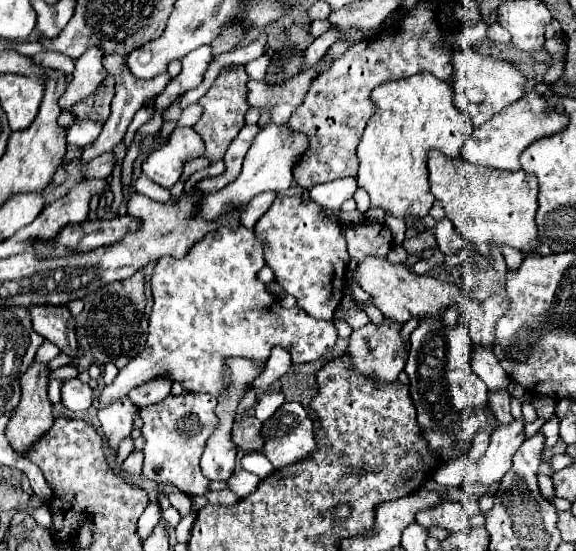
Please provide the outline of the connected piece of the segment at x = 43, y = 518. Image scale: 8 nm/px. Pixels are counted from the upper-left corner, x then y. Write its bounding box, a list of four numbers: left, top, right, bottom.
[33,506,52,531]

